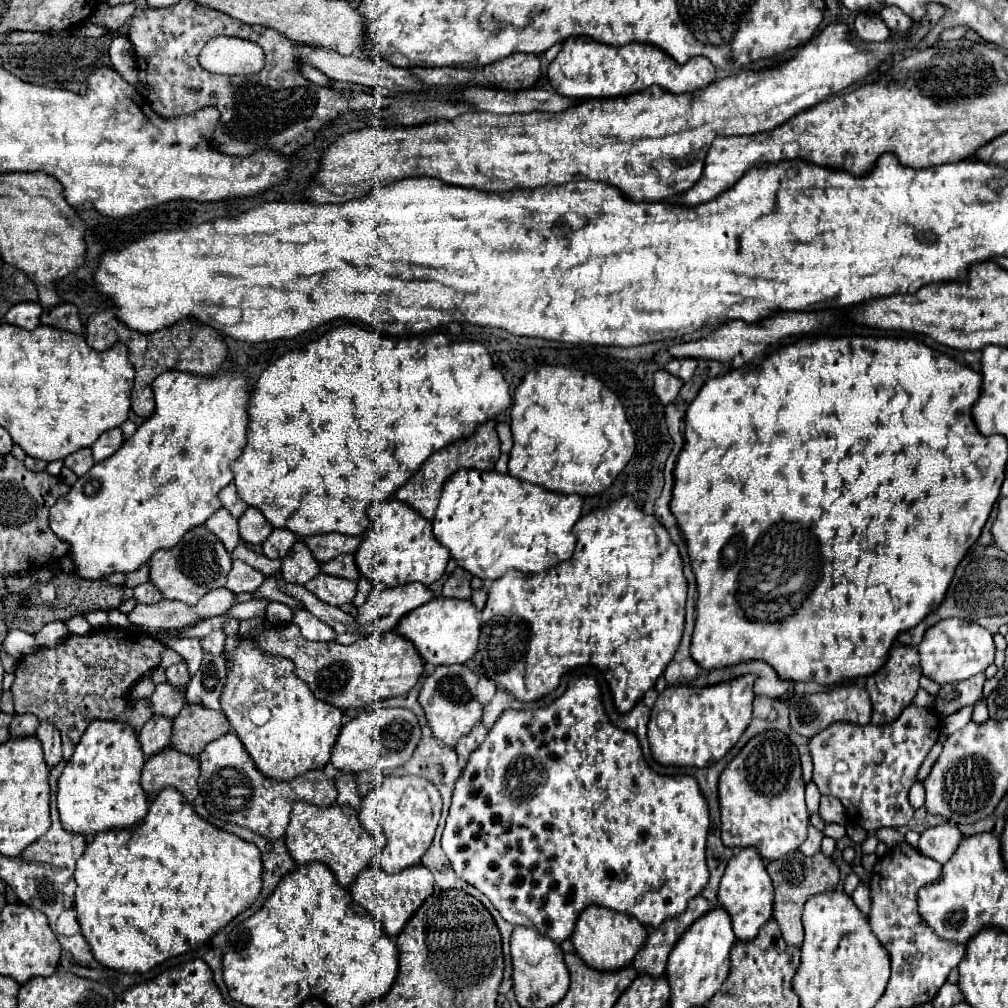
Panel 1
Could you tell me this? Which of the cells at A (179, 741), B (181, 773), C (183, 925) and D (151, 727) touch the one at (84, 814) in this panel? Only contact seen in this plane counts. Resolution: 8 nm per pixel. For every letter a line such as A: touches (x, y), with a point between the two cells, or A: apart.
A: apart
B: touches (141, 783)
C: touches (128, 826)
D: touches (140, 746)

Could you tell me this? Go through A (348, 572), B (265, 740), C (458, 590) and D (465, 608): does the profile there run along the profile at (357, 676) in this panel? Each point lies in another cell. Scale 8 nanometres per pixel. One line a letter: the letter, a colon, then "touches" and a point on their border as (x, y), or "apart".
A: apart
B: touches (295, 673)
C: apart
D: touches (411, 644)

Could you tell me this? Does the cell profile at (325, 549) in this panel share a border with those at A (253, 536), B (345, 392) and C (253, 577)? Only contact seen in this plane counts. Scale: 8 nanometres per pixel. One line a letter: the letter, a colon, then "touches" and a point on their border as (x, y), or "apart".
A: apart
B: touches (329, 533)
C: apart

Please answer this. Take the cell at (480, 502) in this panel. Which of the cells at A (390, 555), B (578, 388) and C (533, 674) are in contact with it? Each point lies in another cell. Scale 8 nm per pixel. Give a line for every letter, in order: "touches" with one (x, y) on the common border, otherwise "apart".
A: touches (439, 541)
B: touches (543, 486)
C: touches (548, 568)

